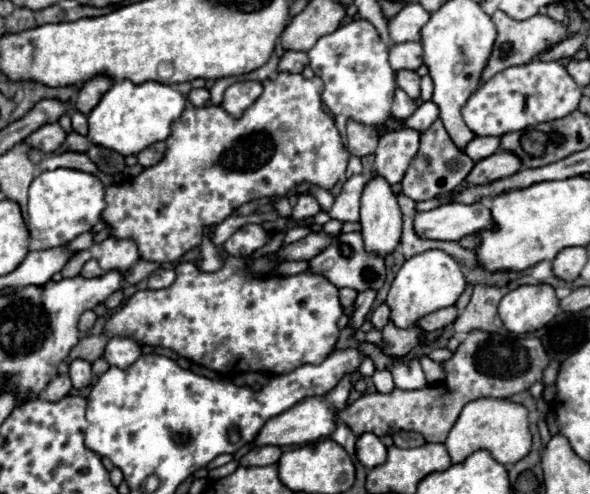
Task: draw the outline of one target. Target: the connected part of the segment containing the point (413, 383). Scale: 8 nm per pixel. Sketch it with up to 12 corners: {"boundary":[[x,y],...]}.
{"boundary":[[418,360],[394,364],[396,388],[420,390],[428,386]]}

